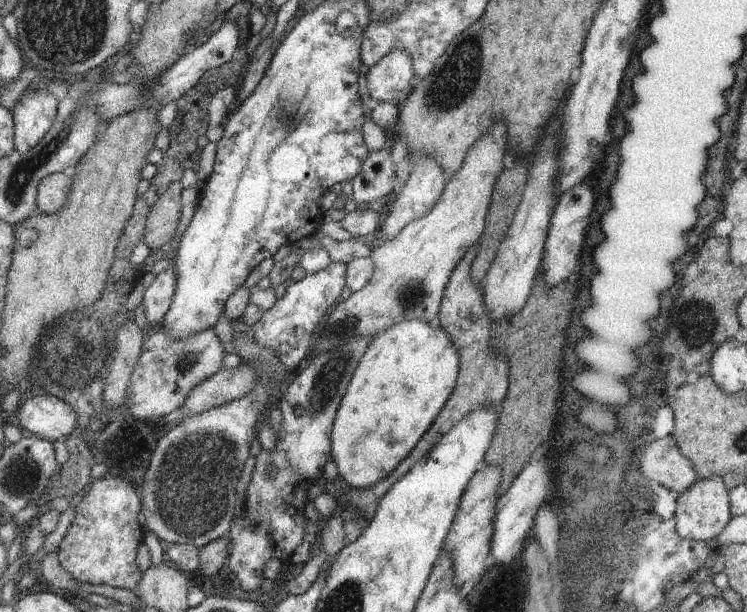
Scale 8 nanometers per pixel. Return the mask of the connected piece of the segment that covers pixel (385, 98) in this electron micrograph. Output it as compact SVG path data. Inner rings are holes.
M404 49L391 50L365 73L370 96L379 103L392 101L399 92L410 92L417 79L410 53Z

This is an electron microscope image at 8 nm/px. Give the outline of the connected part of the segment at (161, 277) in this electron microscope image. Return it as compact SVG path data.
M174 268L158 273L152 285L144 291L144 316L147 326L152 330L164 322L165 314L170 308L175 291L176 275Z

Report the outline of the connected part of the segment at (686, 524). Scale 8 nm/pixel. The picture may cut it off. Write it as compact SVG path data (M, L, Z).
M718 477L698 478L677 498L675 510L676 532L685 539L713 543L717 534L720 534L731 519L731 504L729 490L724 481Z

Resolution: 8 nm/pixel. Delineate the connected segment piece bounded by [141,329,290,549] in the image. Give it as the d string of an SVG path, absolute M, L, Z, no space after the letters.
M249 329L235 334L230 347L257 372L253 389L232 403L180 420L174 430L160 438L144 475L141 511L146 517L145 527L163 544L182 543L201 549L228 534L235 519L236 484L244 462L253 453L250 445L257 438L256 416L268 404L268 395L280 389L284 375L290 372L274 351L253 341Z

